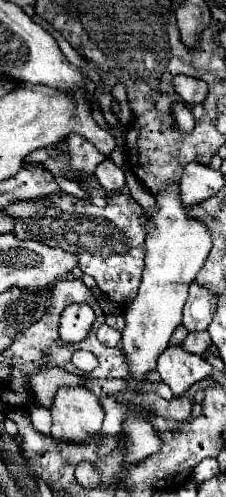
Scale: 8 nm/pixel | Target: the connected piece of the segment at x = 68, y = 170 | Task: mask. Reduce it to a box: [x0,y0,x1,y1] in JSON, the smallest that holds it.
[25,134,107,182]

